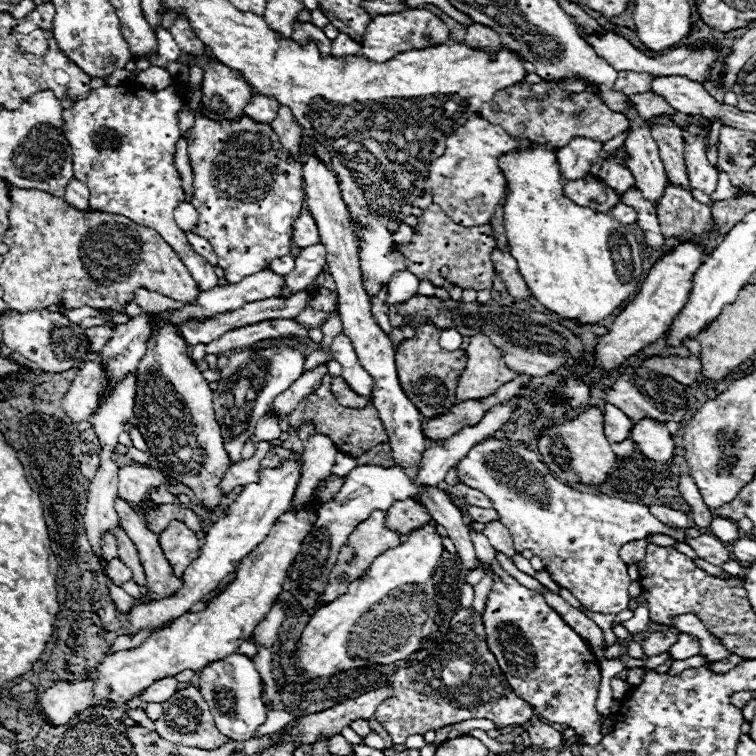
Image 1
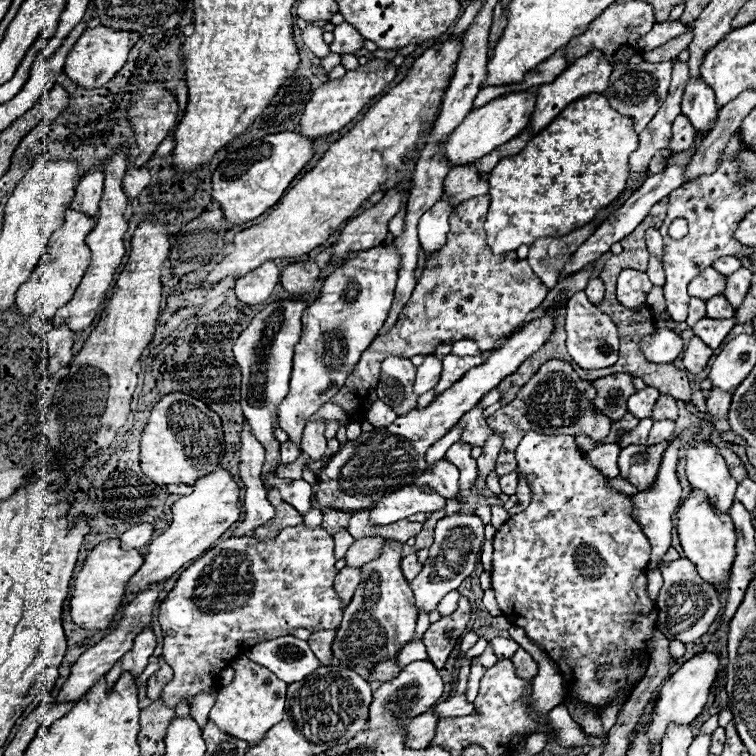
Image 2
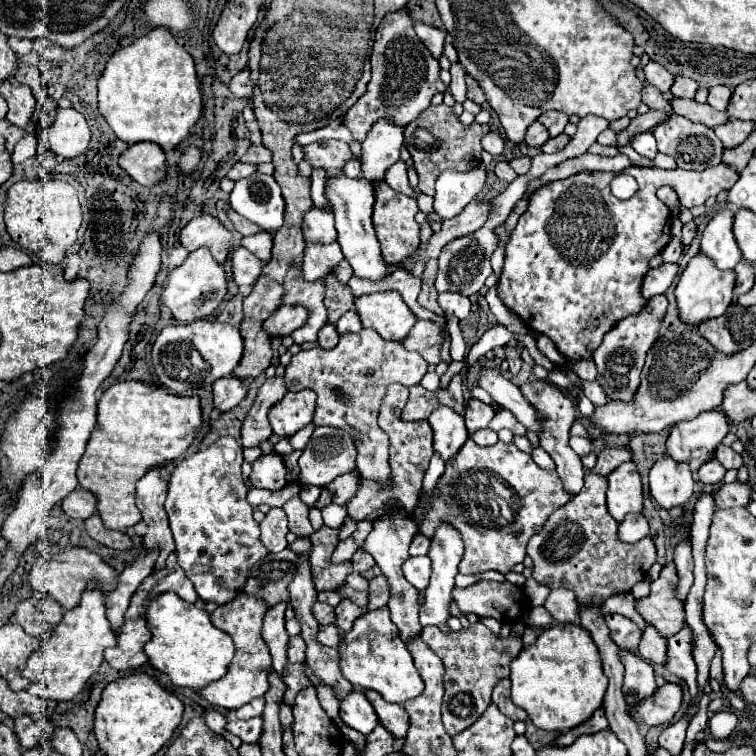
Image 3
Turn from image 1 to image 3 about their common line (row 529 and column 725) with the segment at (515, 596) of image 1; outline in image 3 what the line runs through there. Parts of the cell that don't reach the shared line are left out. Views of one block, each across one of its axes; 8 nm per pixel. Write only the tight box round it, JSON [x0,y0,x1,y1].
[696,458,726,484]

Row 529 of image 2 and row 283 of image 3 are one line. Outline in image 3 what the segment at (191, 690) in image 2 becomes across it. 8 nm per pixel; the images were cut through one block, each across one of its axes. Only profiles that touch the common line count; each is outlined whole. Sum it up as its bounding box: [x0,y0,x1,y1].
[282,272,328,344]

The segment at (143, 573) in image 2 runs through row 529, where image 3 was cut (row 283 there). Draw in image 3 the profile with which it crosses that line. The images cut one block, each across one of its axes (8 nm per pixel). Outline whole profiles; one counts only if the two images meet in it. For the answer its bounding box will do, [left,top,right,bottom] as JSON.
[160,248,228,322]

